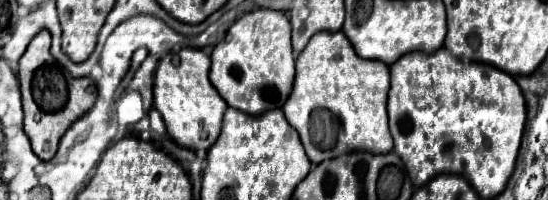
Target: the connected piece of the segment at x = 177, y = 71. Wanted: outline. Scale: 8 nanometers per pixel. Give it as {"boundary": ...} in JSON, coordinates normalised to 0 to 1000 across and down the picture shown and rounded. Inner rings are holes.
{"boundary":[[[327,235],[290,315],[283,365],[283,545],[294,565],[312,695],[349,755],[378,755],[396,705],[414,545],[414,515],[381,405],[381,335],[385,295],[370,245]]]}

